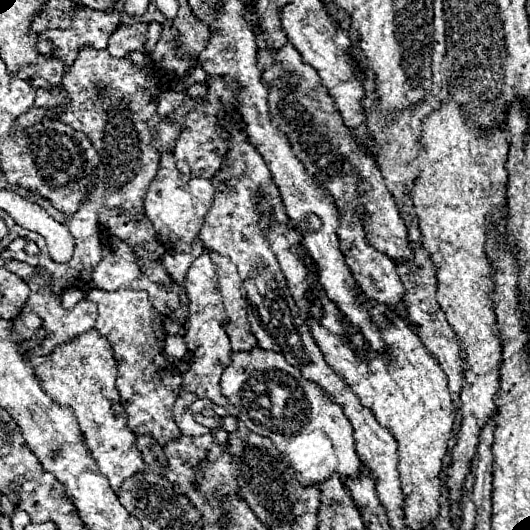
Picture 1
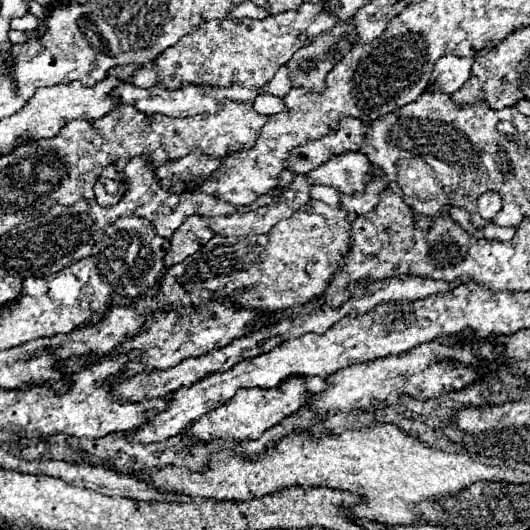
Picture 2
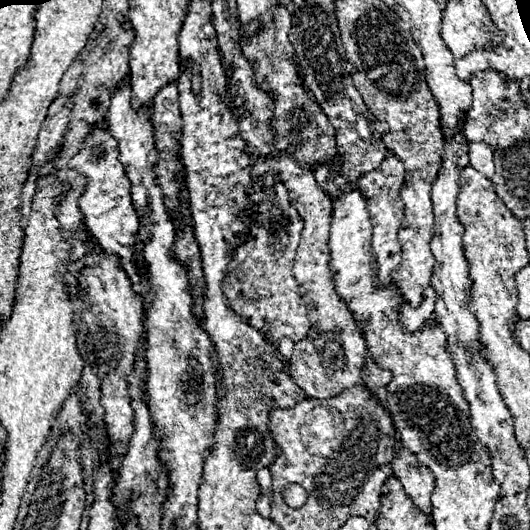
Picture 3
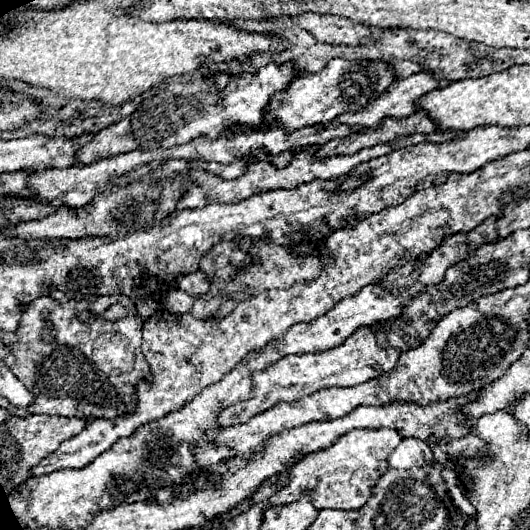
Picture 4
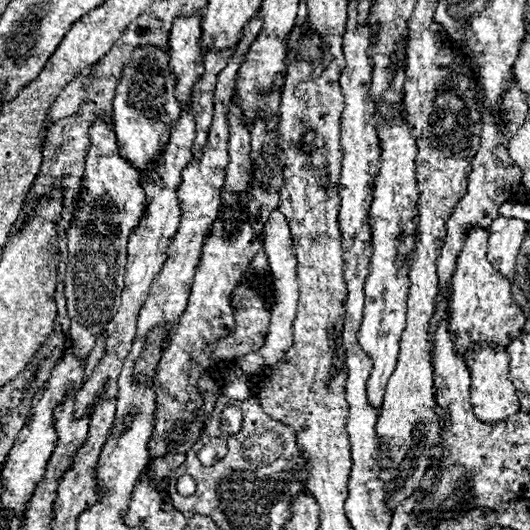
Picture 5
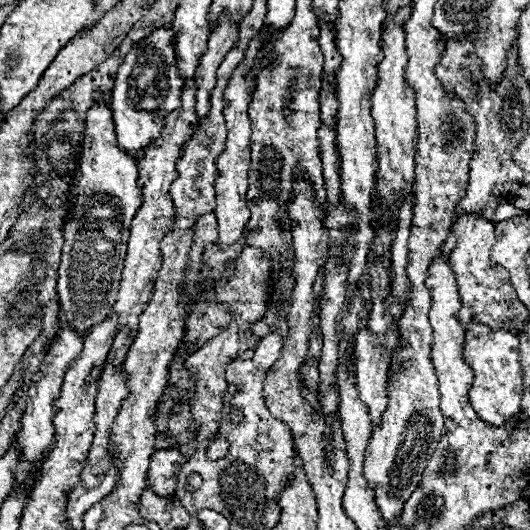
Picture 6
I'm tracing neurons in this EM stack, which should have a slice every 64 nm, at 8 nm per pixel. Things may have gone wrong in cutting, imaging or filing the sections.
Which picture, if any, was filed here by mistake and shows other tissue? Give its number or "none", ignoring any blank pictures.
none

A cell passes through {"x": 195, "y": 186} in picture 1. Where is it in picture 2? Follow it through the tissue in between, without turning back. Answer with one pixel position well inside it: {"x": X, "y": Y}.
{"x": 347, "y": 173}

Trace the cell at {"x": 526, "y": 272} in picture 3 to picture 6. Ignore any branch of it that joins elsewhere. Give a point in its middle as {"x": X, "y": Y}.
{"x": 496, "y": 395}

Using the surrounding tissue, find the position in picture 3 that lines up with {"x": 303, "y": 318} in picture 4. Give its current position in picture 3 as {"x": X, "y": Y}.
{"x": 330, "y": 233}

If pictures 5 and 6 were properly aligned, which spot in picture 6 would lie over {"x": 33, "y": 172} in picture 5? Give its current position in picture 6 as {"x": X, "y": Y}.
{"x": 33, "y": 179}

